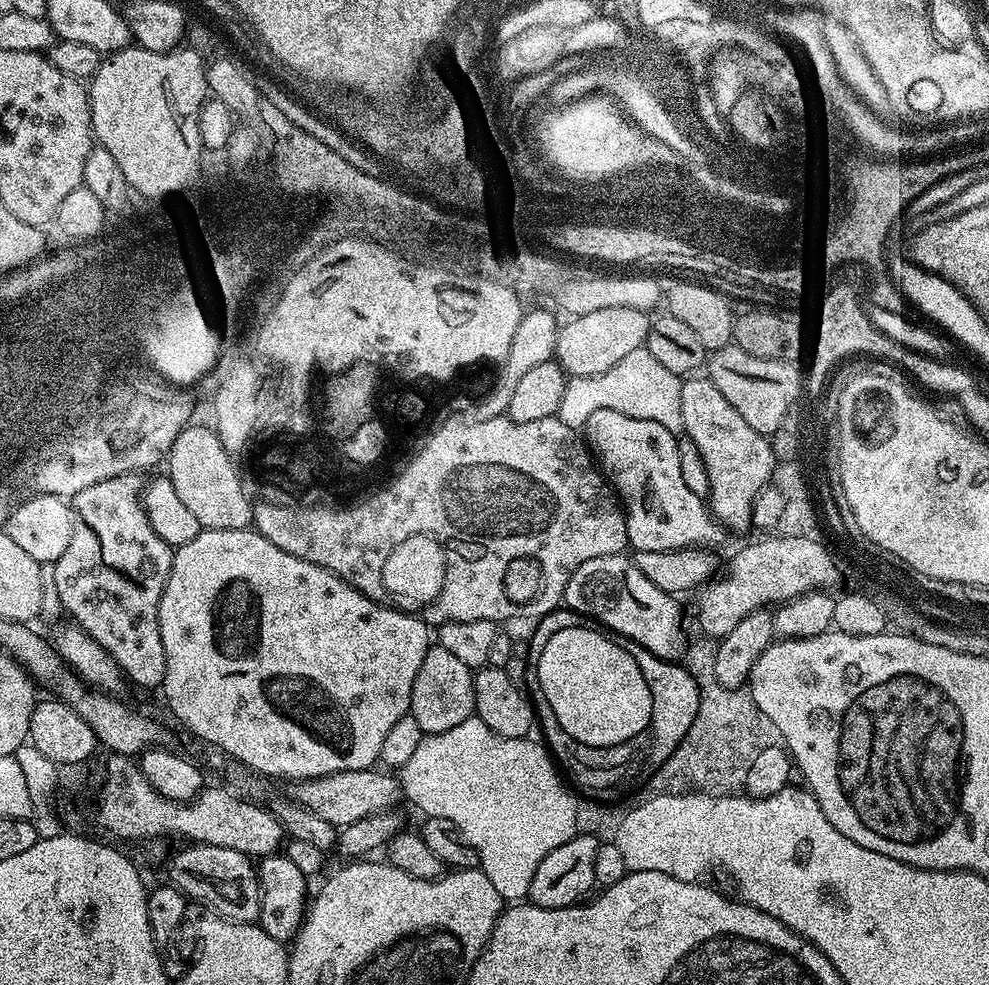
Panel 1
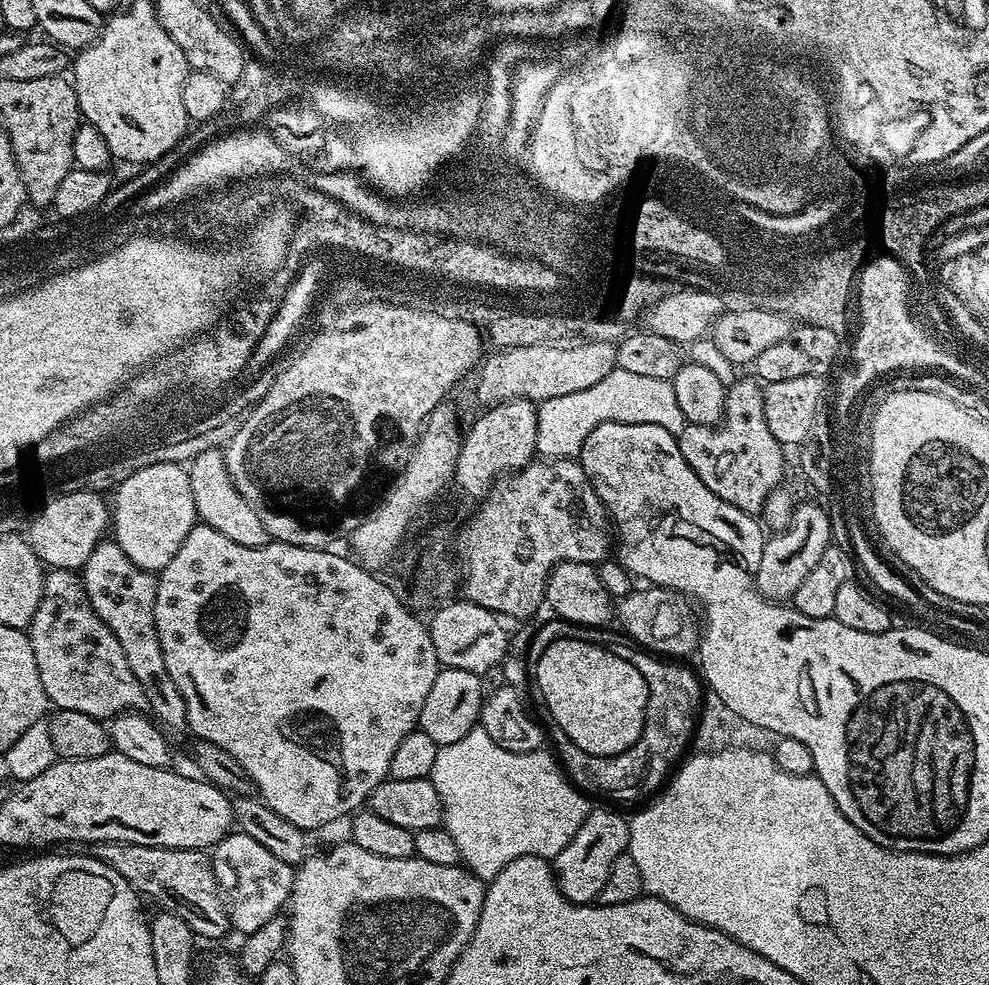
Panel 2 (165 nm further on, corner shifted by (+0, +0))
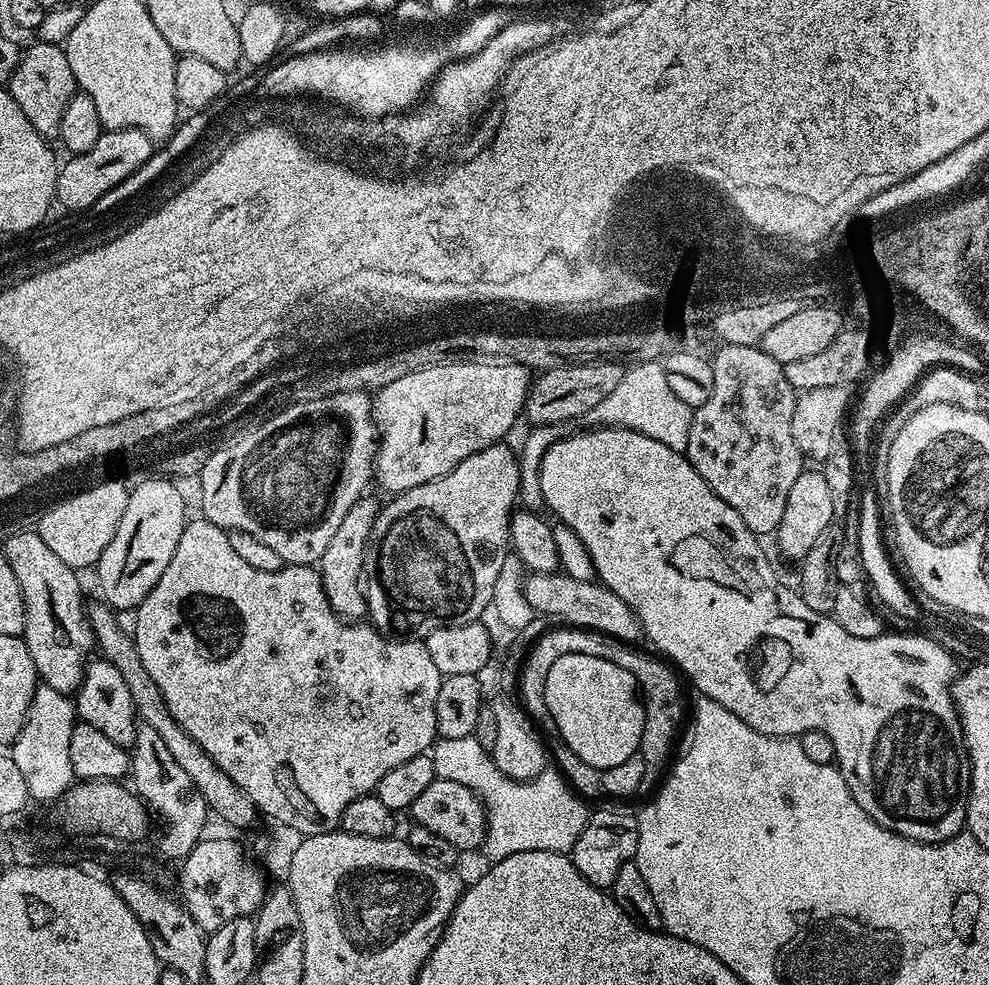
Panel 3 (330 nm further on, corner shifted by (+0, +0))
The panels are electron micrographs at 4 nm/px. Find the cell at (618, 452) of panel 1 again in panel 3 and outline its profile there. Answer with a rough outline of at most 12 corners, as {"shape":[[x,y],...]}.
{"shape":[[556,444],[547,511],[700,691],[818,730],[858,806],[957,836],[928,636],[854,638],[687,455]]}

